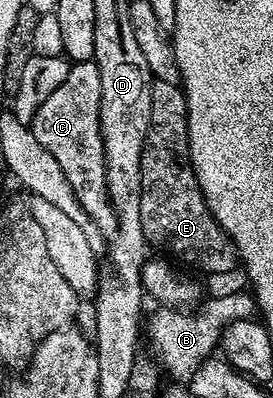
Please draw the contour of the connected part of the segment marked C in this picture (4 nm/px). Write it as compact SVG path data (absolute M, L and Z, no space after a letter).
M94 62L71 66L64 85L48 96L34 114L32 130L36 141L52 153L56 165L64 173L80 209L96 224L103 236L109 237L118 228L118 214L106 192L106 150L100 129L100 69Z

